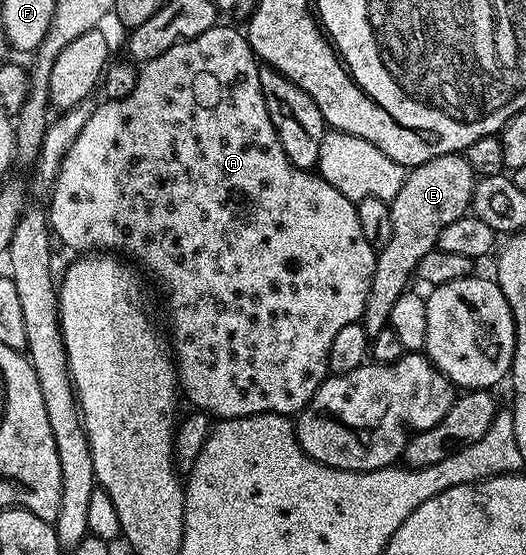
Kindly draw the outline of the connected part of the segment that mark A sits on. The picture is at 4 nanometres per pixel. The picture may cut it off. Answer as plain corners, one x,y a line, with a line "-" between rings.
217,25
206,29
206,33
198,33
198,37
187,39
170,49
166,49
166,53
154,57
150,62
143,64
139,68
140,76
136,82
134,93
130,93
130,97
104,99
100,101
100,104
97,102
93,106
90,113
90,121
86,121
86,125
82,125
82,133
78,133
78,138
74,141
74,145
70,145
66,157
62,157
62,165
60,166
58,177
50,187
50,191
52,191
52,204
46,207
51,234
57,240
60,238
66,246
73,247
76,253
119,253
121,256
131,260
133,264
139,265
145,272
148,270
164,286
164,295
168,298
168,319
172,322
170,347
174,352
178,383
182,388
183,398
185,395
192,402
191,406
195,410
207,411
209,416
215,417
217,420
237,419
238,417
261,415
262,413
274,413
275,415
286,415
289,417
299,415
301,409
312,400
314,393
318,393
318,389
324,384
324,380
330,374
328,370
328,358
330,357
330,345
334,341
334,336
346,325
363,320
364,310
366,309
366,297
370,293
370,285
374,277
376,256
378,254
370,245
370,241
366,241
366,236
362,234
362,224
358,221
356,203
343,196
334,185
328,184
319,173
313,173
311,170
303,167
296,167
290,161
290,157
286,157
286,149
282,149
282,141
278,141
278,133
270,121
270,113
266,113
266,97
262,97
260,68
261,64
258,62
256,54
252,52
251,45
248,44
248,36
241,28
239,31
236,27

